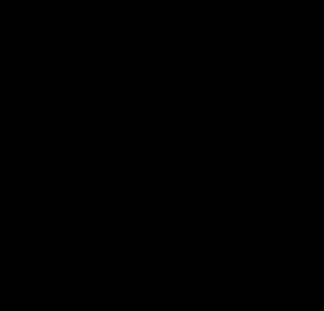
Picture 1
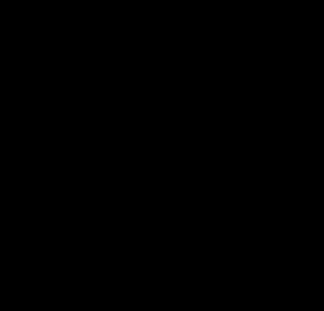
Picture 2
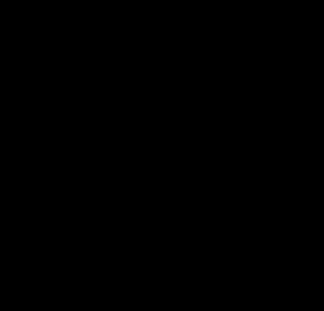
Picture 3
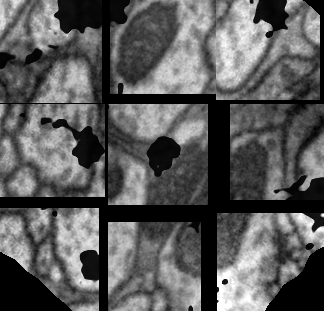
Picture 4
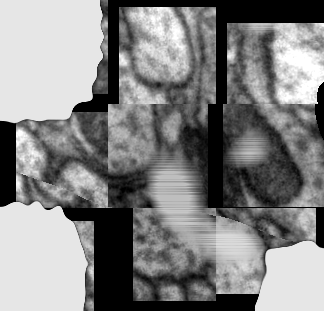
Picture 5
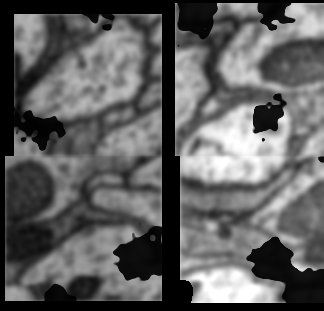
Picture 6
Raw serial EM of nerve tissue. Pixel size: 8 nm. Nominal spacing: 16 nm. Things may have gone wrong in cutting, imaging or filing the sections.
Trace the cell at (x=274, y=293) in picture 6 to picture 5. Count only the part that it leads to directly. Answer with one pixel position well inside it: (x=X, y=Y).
(x=160, y=51)

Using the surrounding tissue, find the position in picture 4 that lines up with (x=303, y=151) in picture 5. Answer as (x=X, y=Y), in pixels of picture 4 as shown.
(x=255, y=244)

